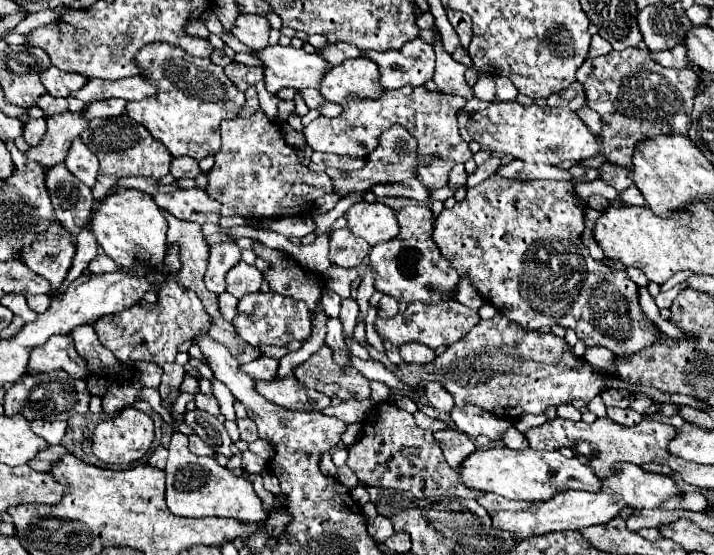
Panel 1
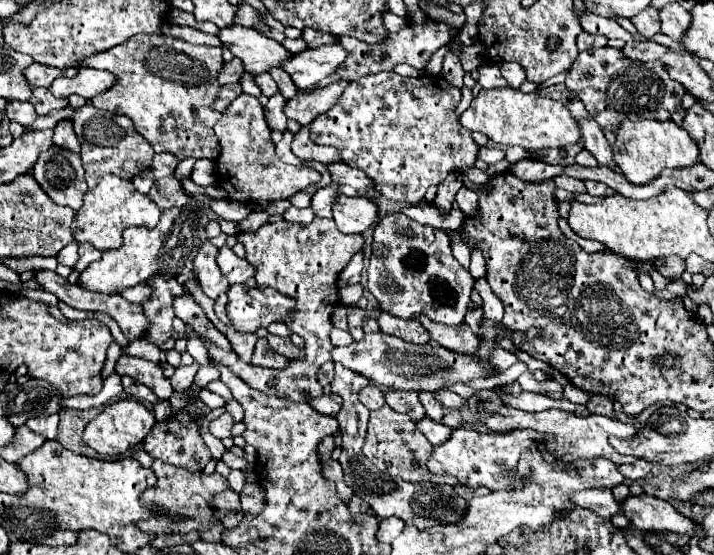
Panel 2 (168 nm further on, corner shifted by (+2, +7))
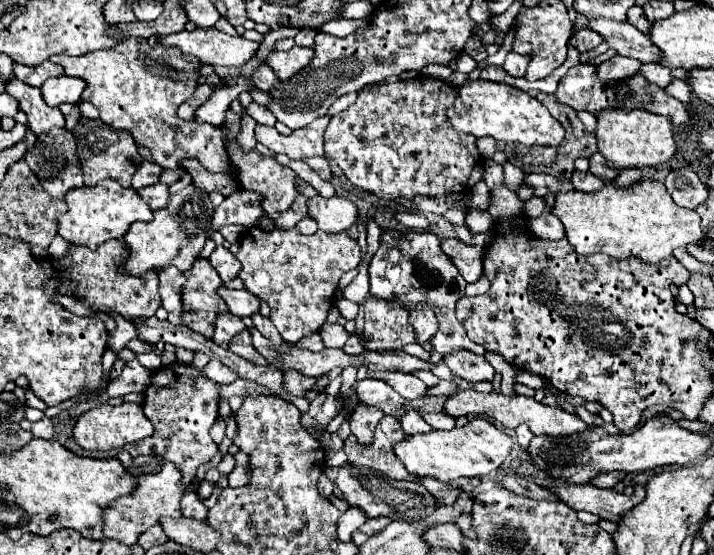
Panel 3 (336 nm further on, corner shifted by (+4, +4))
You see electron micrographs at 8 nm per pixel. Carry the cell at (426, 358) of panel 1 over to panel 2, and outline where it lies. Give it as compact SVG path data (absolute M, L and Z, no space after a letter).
M382 312L378 316L378 324L382 332L398 336L412 344L426 344L430 340L430 334L426 332L426 328L422 328L422 324L418 324L418 320L404 320L388 312Z

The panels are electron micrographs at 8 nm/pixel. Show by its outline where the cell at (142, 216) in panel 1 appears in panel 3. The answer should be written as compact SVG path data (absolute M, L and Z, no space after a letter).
M112 179L100 181L94 187L68 191L66 205L68 211L58 217L58 233L72 245L84 245L92 251L110 239L122 239L134 221L152 221L152 209L140 199L138 191L132 187L124 189Z

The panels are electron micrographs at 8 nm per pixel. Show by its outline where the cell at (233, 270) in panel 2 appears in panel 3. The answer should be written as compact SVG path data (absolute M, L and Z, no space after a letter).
M222 245L214 249L214 253L208 257L208 261L210 261L212 267L218 271L218 275L222 277L224 283L236 279L238 273L240 273L240 269L242 269L240 261L238 261L228 249L224 249Z

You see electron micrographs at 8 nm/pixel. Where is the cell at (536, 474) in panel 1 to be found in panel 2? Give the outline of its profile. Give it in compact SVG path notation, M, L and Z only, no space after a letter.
M456 428L452 430L450 440L446 440L446 444L434 446L434 452L426 466L434 474L440 472L452 474L462 486L470 486L470 488L486 486L490 490L502 490L502 488L506 490L512 488L514 482L512 472L516 470L520 454L526 450L546 450L536 442L536 438L540 438L540 434L524 428L516 428L506 434L490 434L490 432L482 434L470 428Z

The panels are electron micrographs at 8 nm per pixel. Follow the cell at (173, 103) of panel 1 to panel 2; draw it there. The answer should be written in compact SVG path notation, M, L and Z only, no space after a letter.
M142 34L110 48L110 52L88 56L78 66L108 70L116 76L116 84L108 92L94 96L90 104L98 110L128 116L134 128L152 144L154 152L172 152L178 160L218 158L220 148L212 128L220 120L220 112L212 110L210 104L220 92L216 76L222 70L222 48L196 46L160 34Z

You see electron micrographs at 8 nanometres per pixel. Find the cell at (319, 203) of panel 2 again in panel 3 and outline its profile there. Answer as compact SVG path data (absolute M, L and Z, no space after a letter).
M306 215L302 221L298 221L296 229L298 229L300 233L304 233L304 235L312 235L312 233L318 231L318 223L316 223L316 219L312 219L310 215Z

